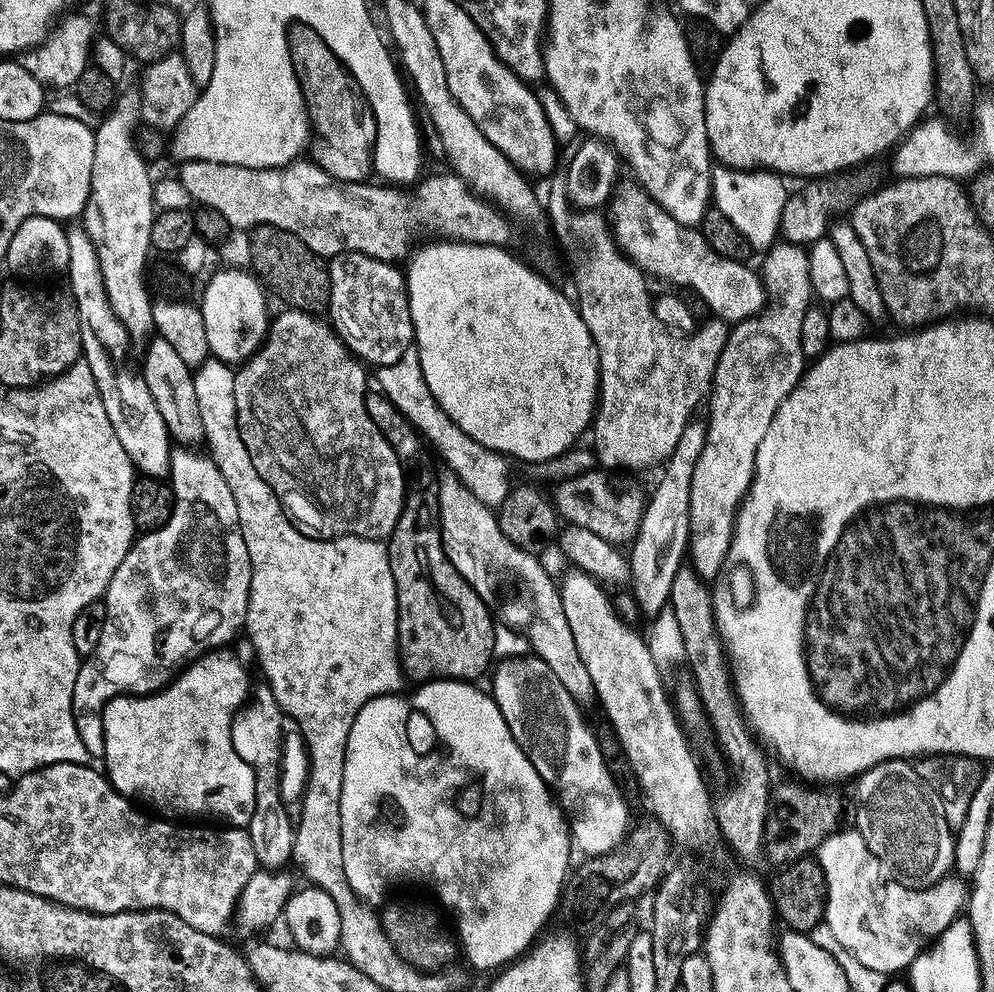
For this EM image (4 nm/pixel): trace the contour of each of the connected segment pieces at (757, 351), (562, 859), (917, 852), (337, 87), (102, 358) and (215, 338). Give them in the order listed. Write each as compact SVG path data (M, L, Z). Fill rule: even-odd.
M785 240L770 246L760 269L765 295L770 299L762 313L739 321L729 331L727 344L715 366L708 395L710 414L706 419L705 444L694 466L689 500L690 564L706 582L717 579L727 561L735 515L755 476L757 446L766 436L778 406L793 392L806 371L801 326L813 293L808 255L801 245Z
M433 680L421 683L417 687L420 689L410 693L409 696L404 696L405 694L375 696L360 707L350 726L350 738L346 742L342 776L342 798L340 799L342 870L346 874L346 882L350 890L354 890L359 900L368 906L383 905L388 887L398 883L399 880L429 880L433 890L436 891L437 898L456 915L454 932L458 937L462 956L465 956L476 968L500 970L525 955L545 931L544 923L551 918L560 896L562 900L562 893L570 876L568 859L571 858L572 852L574 853L574 845L568 821L559 803L554 799L553 793L538 774L538 770L534 770L530 758L510 734L495 700L487 691L479 692L476 687L477 685L472 682Z
M904 758L884 760L860 774L857 779L854 826L869 849L879 858L900 884L908 888L929 888L951 873L954 863L955 837L946 822L944 807L915 767Z
M296 22L291 25L290 47L292 50L292 66L302 77L302 91L310 117L310 124L311 127L314 129L314 139L311 141L310 144L310 152L312 148L310 160L326 174L332 176L332 178L337 182L367 181L369 179L368 168L370 172L370 165L373 163L374 160L374 140L373 137L370 135L369 129L368 132L366 129L364 129L364 116L366 120L366 112L365 109L364 112L362 109L360 109L360 104L362 105L362 96L361 93L358 91L348 69L345 68L344 65L341 64L340 59L338 59L338 57L334 53L332 53L331 50L328 49L328 43L322 37L320 37L319 34L313 30L313 28L309 28L308 25L303 22Z
M75 245L73 247L73 256L68 260L66 275L70 280L68 290L76 300L77 314L79 318L79 330L82 346L82 358L85 364L90 366L90 372L95 378L96 392L100 396L103 409L106 410L108 421L112 423L114 434L118 442L126 450L128 459L132 462L132 467L137 473L143 474L148 478L164 478L169 475L172 467L172 453L174 451L174 441L168 431L166 422L158 410L158 402L150 394L146 386L143 375L140 375L124 366L118 366L113 360L110 352L120 351L126 342L125 323L112 313L108 305L107 293L103 283L101 268L95 255L92 245Z
M226 266L215 272L213 271L206 280L209 281L204 288L202 300L198 302L198 307L203 315L203 325L206 326L208 349L214 358L216 356L222 359L219 361L230 366L238 366L257 352L267 335L270 313L268 314L266 296L260 286L261 281L247 269Z

